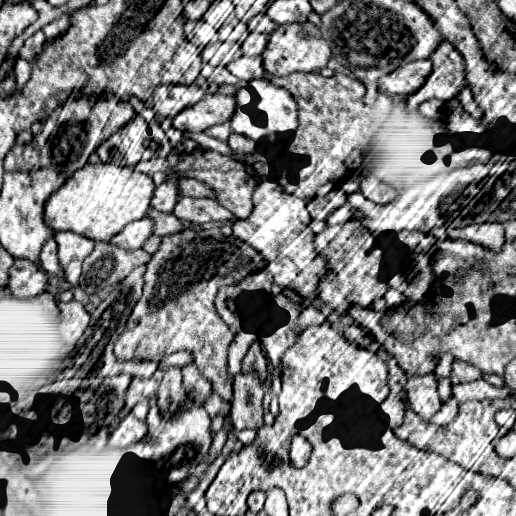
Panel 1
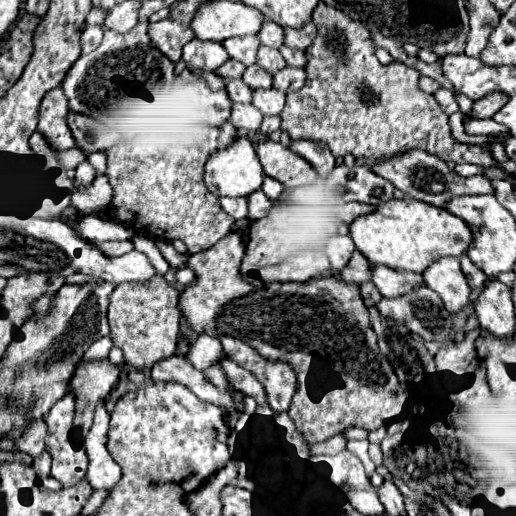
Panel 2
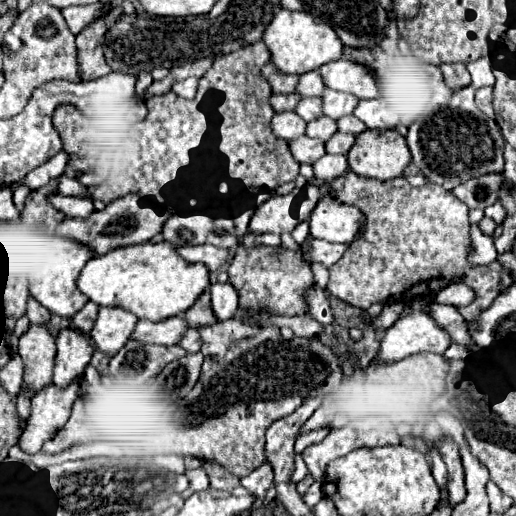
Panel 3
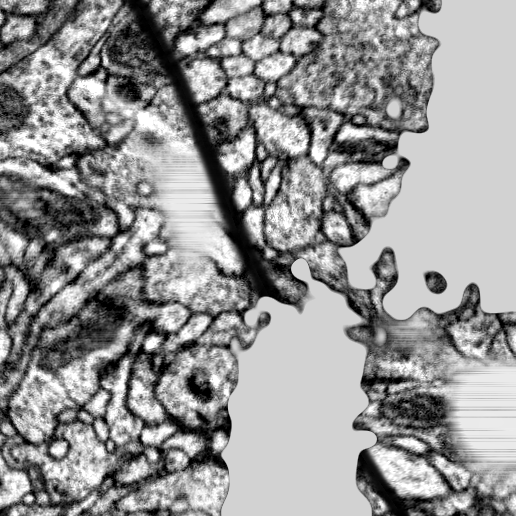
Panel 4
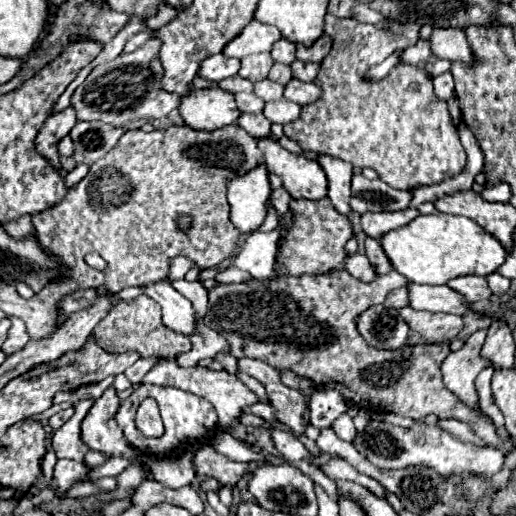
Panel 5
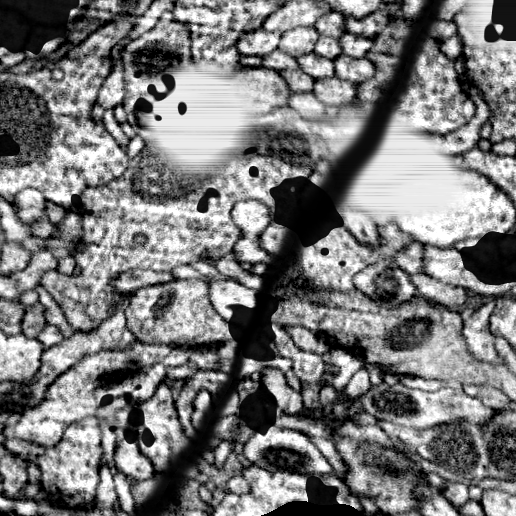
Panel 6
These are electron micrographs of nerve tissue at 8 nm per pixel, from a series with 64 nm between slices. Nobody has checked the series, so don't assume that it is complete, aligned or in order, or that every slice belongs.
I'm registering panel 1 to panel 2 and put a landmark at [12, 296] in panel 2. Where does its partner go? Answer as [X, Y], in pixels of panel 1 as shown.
[490, 249]

